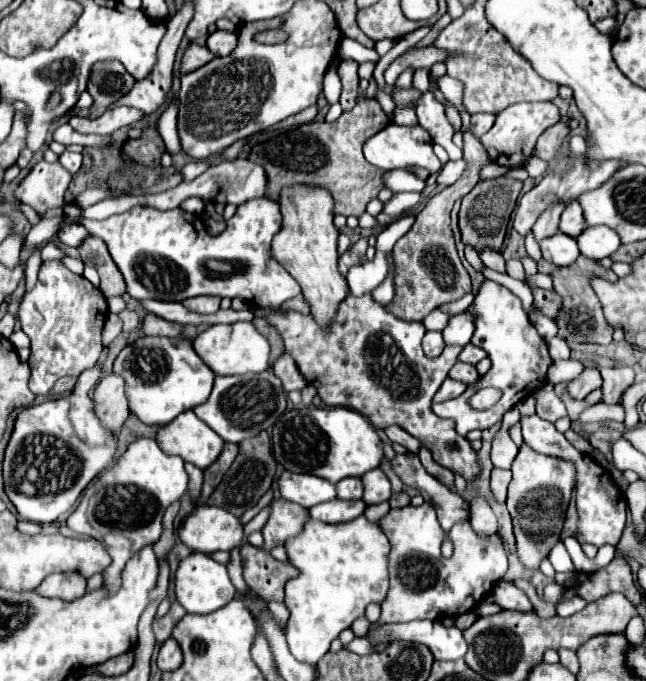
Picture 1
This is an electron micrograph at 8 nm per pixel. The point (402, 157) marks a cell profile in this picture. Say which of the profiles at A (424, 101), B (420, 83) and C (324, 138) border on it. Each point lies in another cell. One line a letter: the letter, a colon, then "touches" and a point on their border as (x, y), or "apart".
A: touches (427, 130)
B: apart
C: touches (364, 155)

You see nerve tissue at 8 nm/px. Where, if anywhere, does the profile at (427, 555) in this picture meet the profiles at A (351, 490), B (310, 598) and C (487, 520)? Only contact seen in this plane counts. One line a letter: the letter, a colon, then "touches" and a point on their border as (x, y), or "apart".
A: apart
B: touches (387, 560)
C: touches (478, 534)

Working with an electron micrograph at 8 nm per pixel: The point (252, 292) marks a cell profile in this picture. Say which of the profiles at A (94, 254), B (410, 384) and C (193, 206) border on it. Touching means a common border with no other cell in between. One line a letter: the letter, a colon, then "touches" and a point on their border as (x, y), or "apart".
A: touches (106, 247)
B: touches (266, 306)
C: touches (190, 212)

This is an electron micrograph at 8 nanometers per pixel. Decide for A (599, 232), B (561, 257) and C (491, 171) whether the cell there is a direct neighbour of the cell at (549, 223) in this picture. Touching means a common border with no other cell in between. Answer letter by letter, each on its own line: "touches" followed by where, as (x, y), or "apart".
A: apart
B: touches (549, 235)
C: apart

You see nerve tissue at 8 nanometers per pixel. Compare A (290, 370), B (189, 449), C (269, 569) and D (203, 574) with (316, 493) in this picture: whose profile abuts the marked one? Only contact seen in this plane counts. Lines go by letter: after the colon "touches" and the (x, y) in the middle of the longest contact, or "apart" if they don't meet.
A: apart
B: apart
C: apart
D: apart

